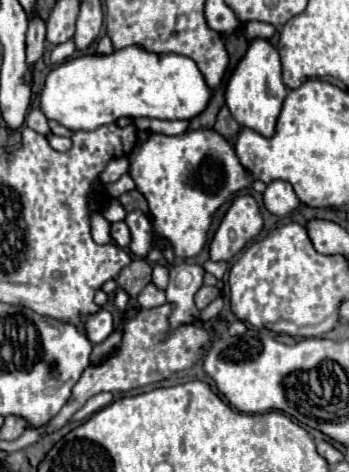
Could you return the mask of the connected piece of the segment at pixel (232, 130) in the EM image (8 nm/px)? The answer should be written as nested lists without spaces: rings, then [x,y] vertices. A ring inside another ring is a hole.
[[[226,107],[220,109],[218,121],[216,121],[214,129],[216,129],[224,139],[228,139],[228,141],[230,141],[230,139],[236,139],[236,135],[240,133],[240,125],[230,117],[230,111],[228,111]]]

